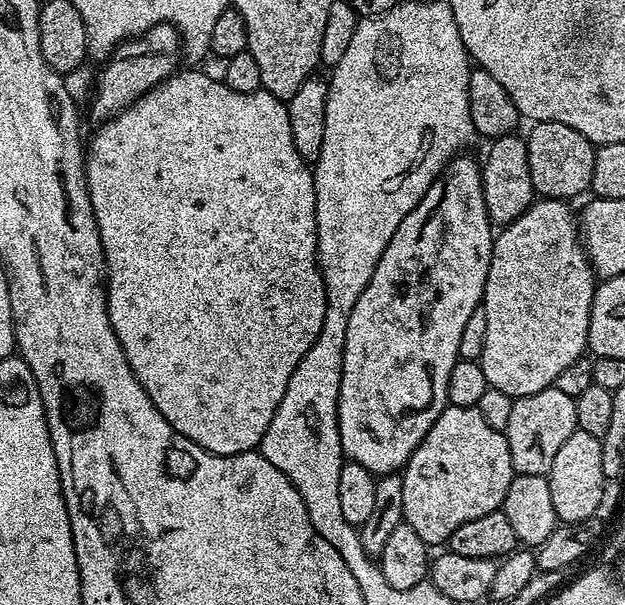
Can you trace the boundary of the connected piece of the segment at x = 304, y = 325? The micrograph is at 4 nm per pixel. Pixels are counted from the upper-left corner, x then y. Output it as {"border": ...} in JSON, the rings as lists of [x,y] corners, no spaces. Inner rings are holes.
{"border":[[[185,68],[171,74],[163,83],[159,83],[151,91],[147,91],[138,101],[128,105],[122,113],[116,113],[108,121],[102,121],[96,126],[97,134],[90,141],[88,138],[87,141],[85,182],[89,188],[91,207],[95,215],[95,223],[99,227],[99,239],[103,243],[105,252],[111,327],[123,347],[123,355],[127,355],[127,363],[131,367],[135,379],[139,379],[139,383],[147,391],[151,403],[155,403],[155,407],[159,407],[159,415],[163,415],[163,419],[167,419],[167,423],[171,423],[171,427],[175,427],[175,431],[179,431],[179,435],[191,439],[191,443],[203,447],[209,453],[226,457],[236,453],[251,453],[260,446],[263,435],[267,431],[267,423],[271,423],[271,415],[275,415],[275,407],[279,407],[279,403],[283,399],[283,391],[287,391],[287,383],[291,383],[291,375],[295,372],[295,367],[299,367],[299,359],[303,359],[303,355],[307,355],[307,351],[311,351],[311,343],[315,343],[315,339],[319,339],[319,327],[323,327],[327,299],[325,298],[325,284],[321,278],[321,268],[317,266],[317,220],[315,219],[317,192],[310,162],[304,161],[299,155],[299,151],[295,151],[295,139],[291,139],[291,119],[286,102],[280,101],[275,95],[264,91],[236,93],[231,91],[231,87],[225,85],[224,80],[217,78],[216,81],[215,78],[200,73],[197,70],[200,68]]]}

